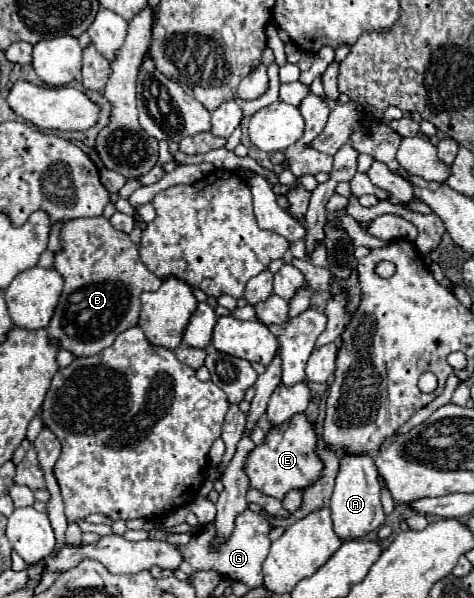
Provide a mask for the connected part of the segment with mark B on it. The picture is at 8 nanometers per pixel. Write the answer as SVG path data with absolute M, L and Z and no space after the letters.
M106 217L68 221L62 227L60 243L62 243L62 251L54 255L54 269L64 277L64 291L60 295L60 303L46 331L52 341L58 341L60 349L66 349L76 357L96 355L102 349L110 347L120 333L138 325L140 295L144 291L156 291L162 285L162 281L146 269L146 265L138 255L138 245L132 243L128 233L114 229Z

